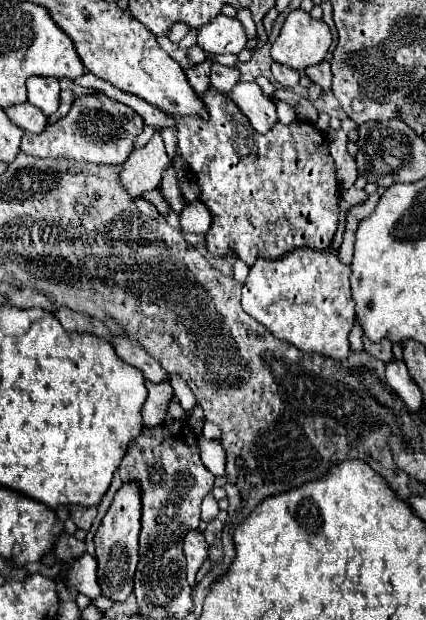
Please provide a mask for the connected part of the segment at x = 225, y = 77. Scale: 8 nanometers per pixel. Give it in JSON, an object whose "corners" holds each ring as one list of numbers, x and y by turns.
{"corners":[[214,64,212,74,210,74,210,84,220,90,220,92,230,92,238,82,240,82,240,70,236,66,224,66,224,64]]}

